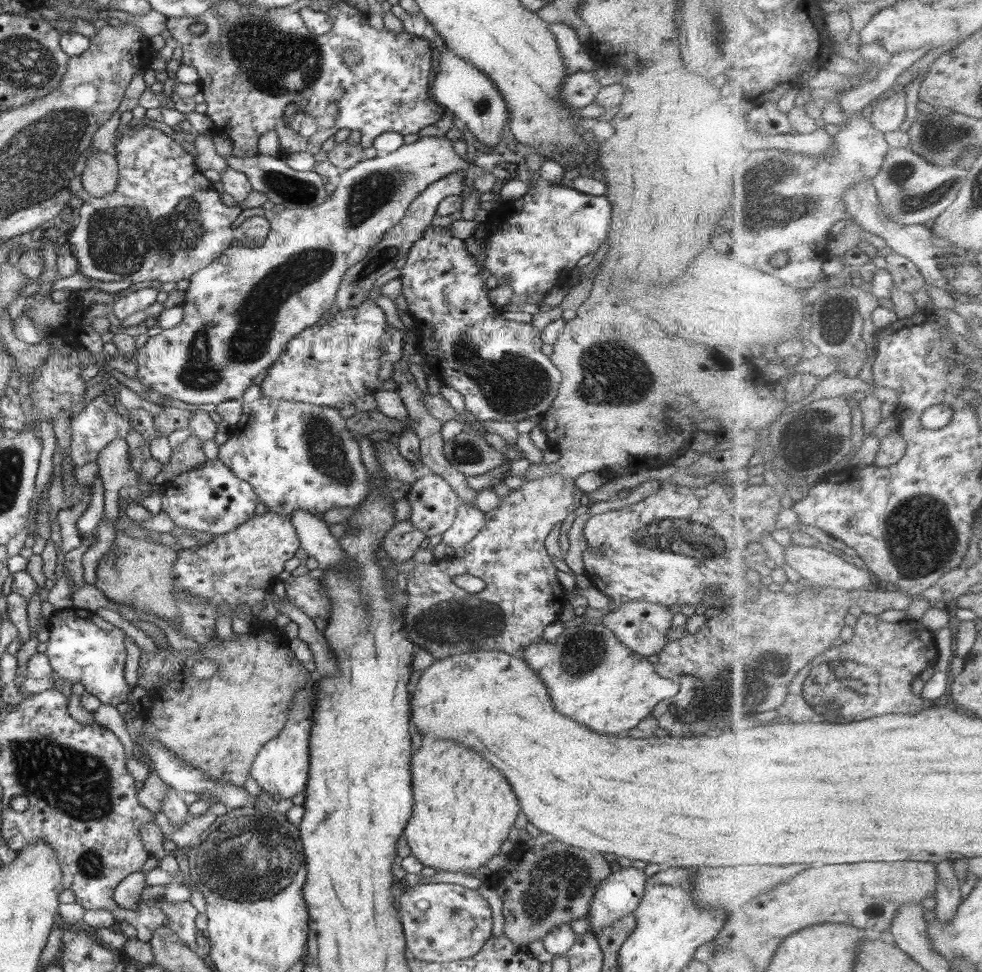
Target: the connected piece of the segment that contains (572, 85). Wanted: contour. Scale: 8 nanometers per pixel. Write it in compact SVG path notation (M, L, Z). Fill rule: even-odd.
M576 72L566 76L558 99L571 109L584 108L594 102L600 88L595 72Z

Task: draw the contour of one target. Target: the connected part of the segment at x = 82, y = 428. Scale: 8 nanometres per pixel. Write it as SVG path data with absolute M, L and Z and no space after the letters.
M105 395L96 396L78 415L71 417L71 442L69 458L74 466L82 467L89 462L97 462L98 455L115 438L126 438L131 423L114 412Z

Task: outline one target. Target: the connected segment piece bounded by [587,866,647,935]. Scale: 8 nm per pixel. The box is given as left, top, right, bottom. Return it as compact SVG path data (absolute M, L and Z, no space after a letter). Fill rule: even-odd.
M623 868L610 873L595 890L587 919L589 932L596 935L601 928L612 926L640 904L647 876L643 869Z

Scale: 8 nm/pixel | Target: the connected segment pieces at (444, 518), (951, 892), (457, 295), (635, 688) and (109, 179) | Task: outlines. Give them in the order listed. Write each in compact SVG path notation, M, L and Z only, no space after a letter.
M426 474L412 485L407 495L412 508L409 521L428 537L447 532L456 517L459 497L437 474Z
M953 861L939 862L937 865L939 879L936 912L938 920L950 922L954 920L964 900L962 882L960 882L960 876L958 876L958 872L954 868Z
M430 224L429 227L424 231L422 238L419 238L410 247L407 260L404 266L400 269L399 279L402 285L402 295L406 299L408 306L407 311L414 317L417 322L417 334L419 335L419 351L424 355L427 362L427 366L439 375L441 382L444 385L450 385L452 388L462 393L465 408L468 412L472 412L479 421L486 420L501 420L502 422L514 422L519 423L526 419L538 419L543 413L550 408L552 401L558 394L561 382L562 373L558 370L558 367L551 361L549 354L541 351L542 341L540 339L541 331L531 325L530 323L524 322L513 322L513 321L501 321L500 314L504 313L504 310L496 308L488 299L488 290L486 283L482 281L480 269L482 267L476 265L474 257L468 253L466 245L461 238L456 238L451 233L449 227L435 226Z
M603 624L566 628L556 642L532 644L520 656L543 680L559 713L600 734L629 736L628 731L648 718L658 703L679 691L677 682L662 678L648 657L622 644Z
M112 151L93 152L86 158L85 169L80 176L86 195L102 198L112 194L119 179L119 168Z

